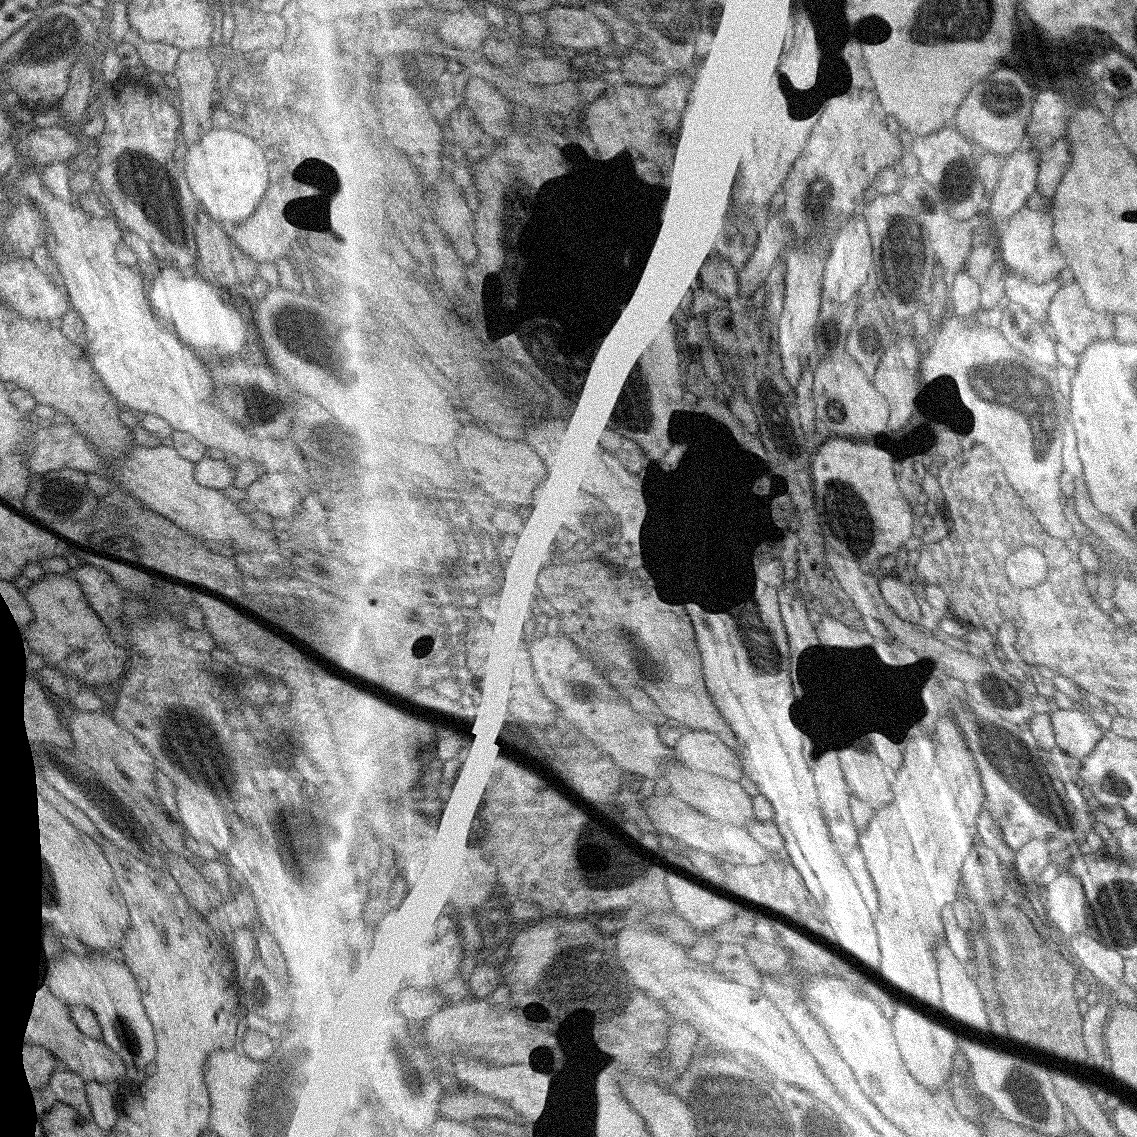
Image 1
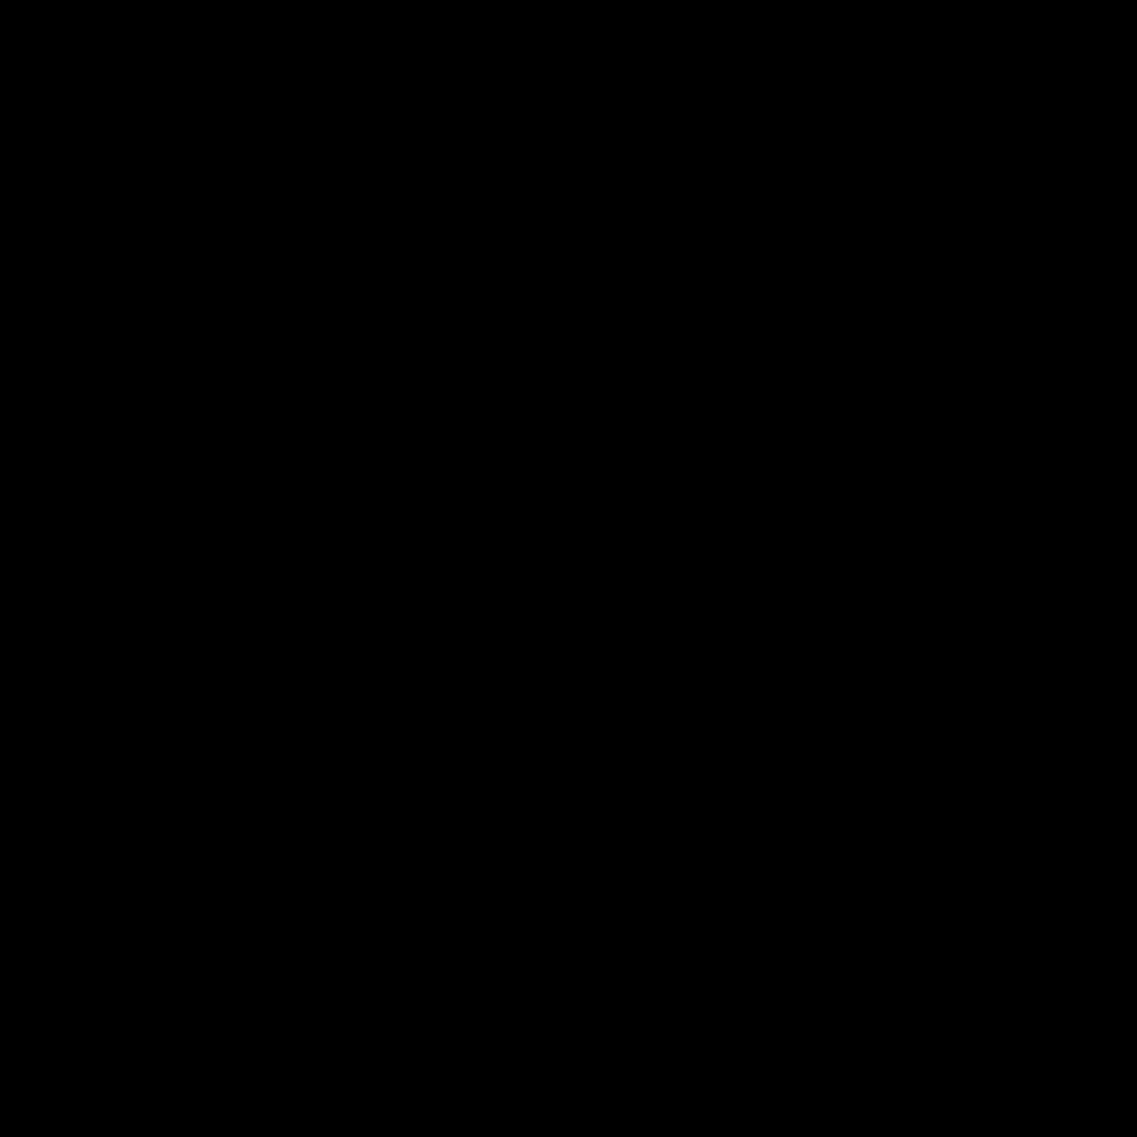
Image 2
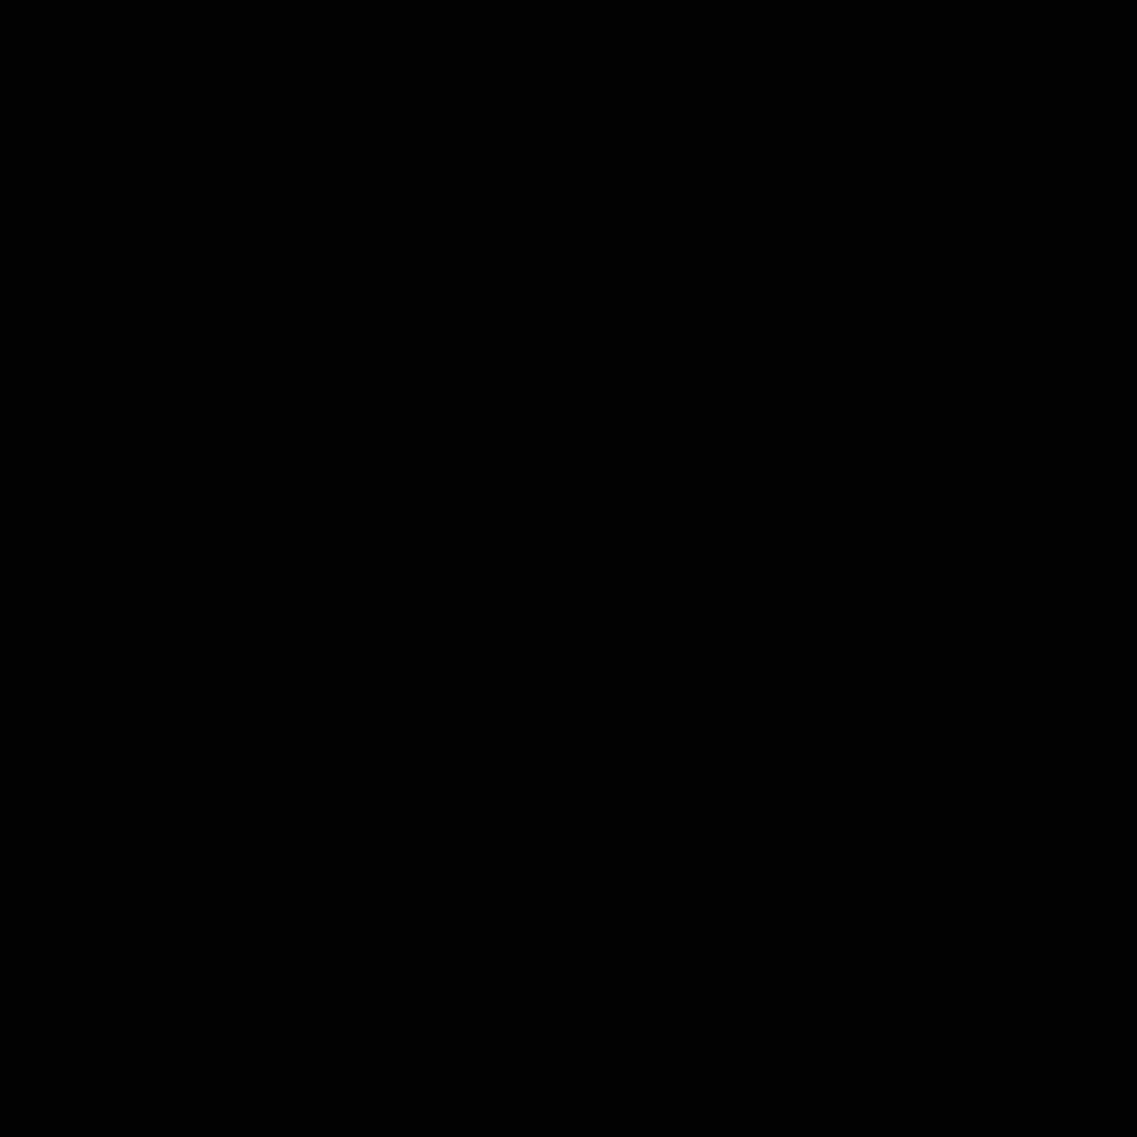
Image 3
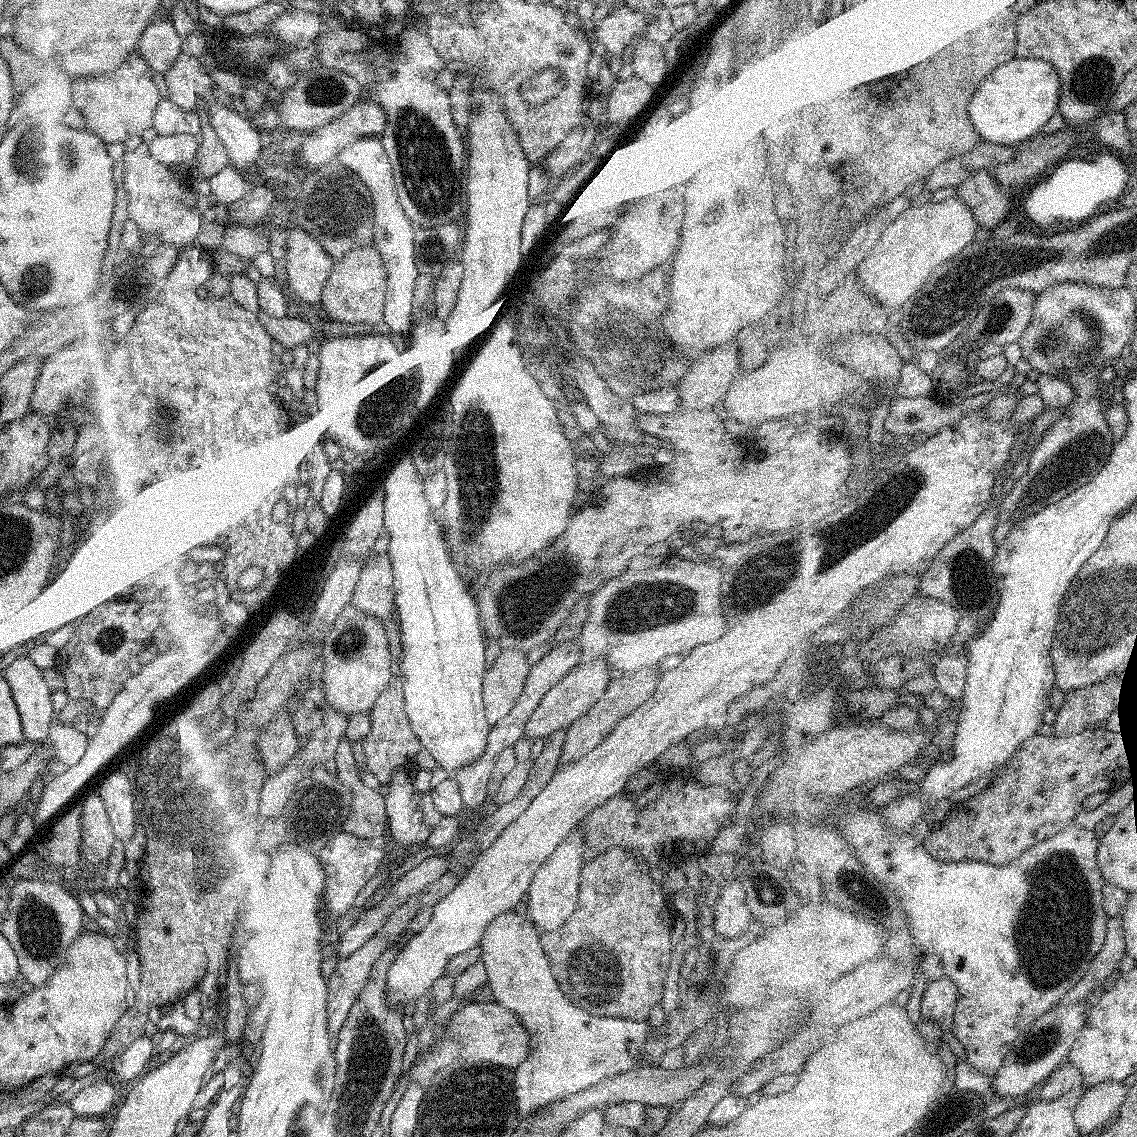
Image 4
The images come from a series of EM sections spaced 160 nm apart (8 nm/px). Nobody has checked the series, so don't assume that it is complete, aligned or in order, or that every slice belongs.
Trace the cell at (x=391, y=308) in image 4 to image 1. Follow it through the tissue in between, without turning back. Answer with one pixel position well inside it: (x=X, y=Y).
(x=851, y=259)

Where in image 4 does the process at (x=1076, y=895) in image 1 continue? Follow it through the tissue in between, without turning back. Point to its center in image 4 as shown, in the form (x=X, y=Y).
(x=115, y=796)

